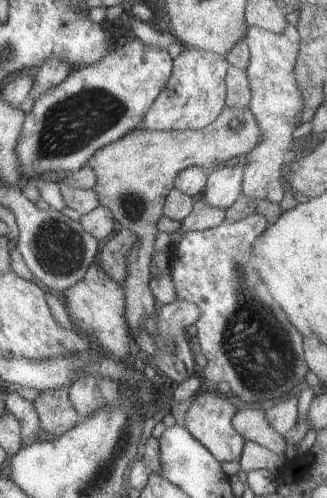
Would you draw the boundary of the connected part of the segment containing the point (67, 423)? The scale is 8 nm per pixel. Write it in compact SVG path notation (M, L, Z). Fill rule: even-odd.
M66 387L41 391L33 401L40 426L52 437L59 437L75 427L83 418L76 412Z

